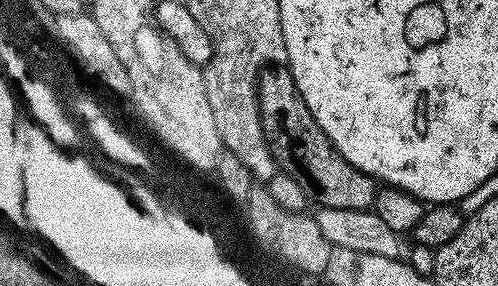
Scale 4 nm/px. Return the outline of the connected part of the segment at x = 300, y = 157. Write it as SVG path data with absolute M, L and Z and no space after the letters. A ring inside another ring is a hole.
M270 65L257 76L257 100L273 159L284 174L299 181L299 189L303 189L306 200L313 202L314 199L318 208L356 211L372 208L378 184L372 175L355 169L339 149L333 148L327 133L319 129L319 121L311 117L311 109L307 109L288 66Z

